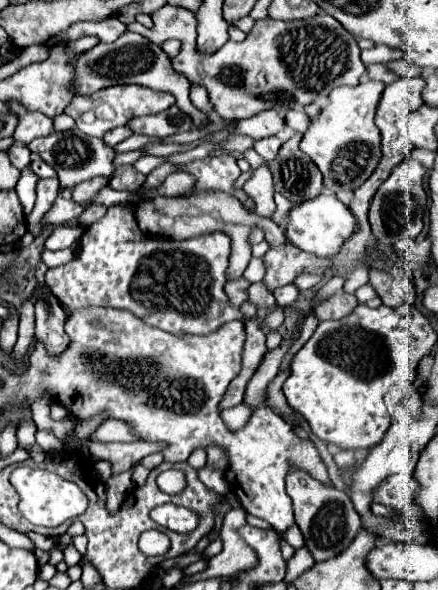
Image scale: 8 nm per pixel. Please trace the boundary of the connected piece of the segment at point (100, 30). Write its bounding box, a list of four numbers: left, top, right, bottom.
[55,16,127,42]

